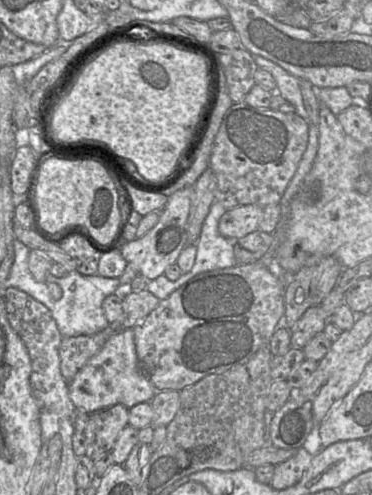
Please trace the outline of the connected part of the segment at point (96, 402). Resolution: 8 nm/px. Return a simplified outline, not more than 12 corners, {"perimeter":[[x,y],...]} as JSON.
{"perimeter":[[132,328],[116,330],[68,383],[88,414],[157,393]]}

